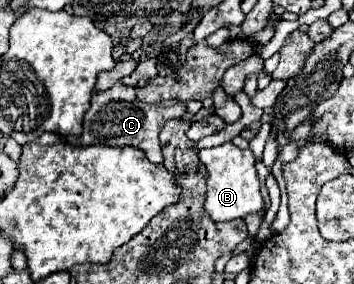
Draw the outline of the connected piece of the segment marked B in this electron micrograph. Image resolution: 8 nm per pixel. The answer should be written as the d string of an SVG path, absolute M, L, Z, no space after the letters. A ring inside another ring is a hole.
M225 142L215 148L199 150L199 160L207 168L207 200L205 212L215 222L227 222L235 218L243 218L245 214L263 210L265 202L259 190L259 178L255 170L255 158L251 150L241 150L233 142Z

